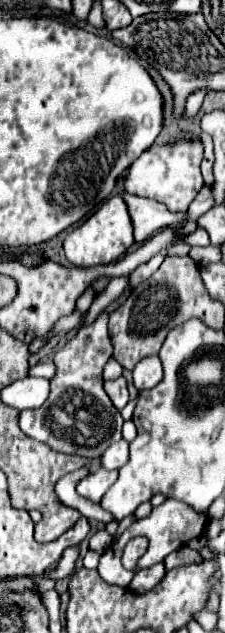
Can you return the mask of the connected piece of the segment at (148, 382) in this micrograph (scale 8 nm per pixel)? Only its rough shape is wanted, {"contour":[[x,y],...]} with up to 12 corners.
{"contour":[[146,356],[132,370],[138,390],[162,380],[160,358]]}

